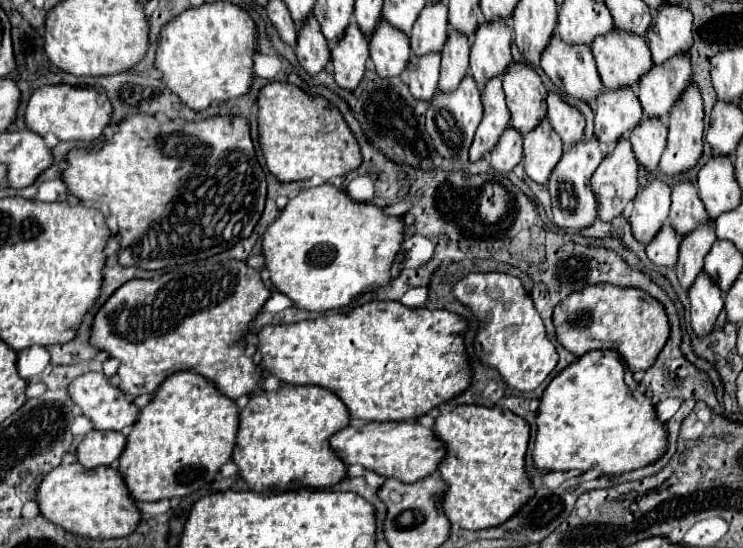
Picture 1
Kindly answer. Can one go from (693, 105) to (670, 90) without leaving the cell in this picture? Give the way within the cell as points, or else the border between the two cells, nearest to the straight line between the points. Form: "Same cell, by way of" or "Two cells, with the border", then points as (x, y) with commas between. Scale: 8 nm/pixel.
Two cells, with the border (667, 122), (672, 105), (679, 99), (679, 96), (681, 96), (683, 90), (687, 88), (689, 82), (692, 79)

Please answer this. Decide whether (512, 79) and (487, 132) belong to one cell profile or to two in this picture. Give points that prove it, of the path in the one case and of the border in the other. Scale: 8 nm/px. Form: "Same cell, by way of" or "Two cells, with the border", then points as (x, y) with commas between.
Two cells, with the border (502, 76), (502, 87), (505, 91), (507, 108), (510, 112), (510, 125)

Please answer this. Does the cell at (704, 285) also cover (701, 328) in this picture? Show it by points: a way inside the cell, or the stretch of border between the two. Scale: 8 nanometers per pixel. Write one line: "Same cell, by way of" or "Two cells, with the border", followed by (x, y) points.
Same cell, by way of (708, 314)

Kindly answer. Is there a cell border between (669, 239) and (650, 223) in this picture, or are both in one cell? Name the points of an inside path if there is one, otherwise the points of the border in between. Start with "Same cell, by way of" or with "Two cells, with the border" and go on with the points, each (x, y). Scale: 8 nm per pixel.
Two cells, with the border (646, 245), (651, 243), (651, 240), (653, 240), (653, 236), (659, 233), (659, 230), (663, 227), (663, 224), (668, 223)

